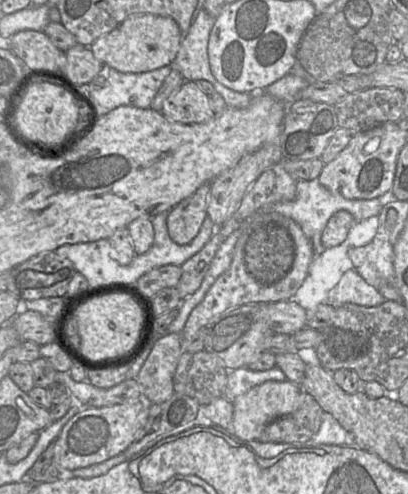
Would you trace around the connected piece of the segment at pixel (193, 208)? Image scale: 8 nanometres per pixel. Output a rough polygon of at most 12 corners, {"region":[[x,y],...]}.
{"region":[[210,182],[169,210],[168,234],[187,245],[207,216]]}

